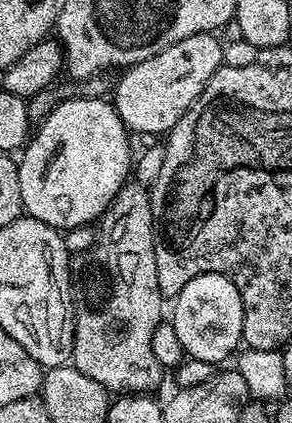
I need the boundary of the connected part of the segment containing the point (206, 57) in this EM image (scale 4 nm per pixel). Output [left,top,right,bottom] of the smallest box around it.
[113,32,224,134]

